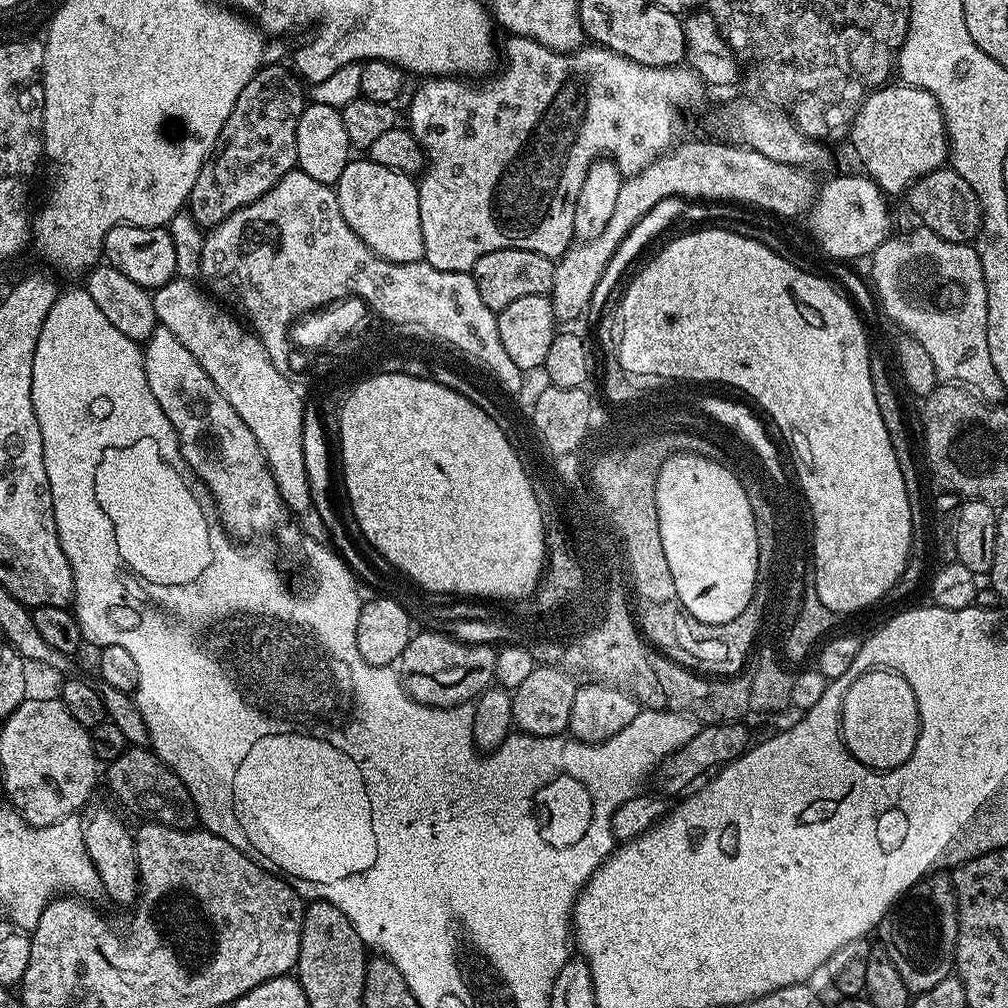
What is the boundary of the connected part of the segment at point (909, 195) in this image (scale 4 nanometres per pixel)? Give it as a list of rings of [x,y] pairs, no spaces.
[[[950,166],[934,170],[920,180],[915,180],[906,193],[906,199],[913,214],[920,219],[917,221],[934,234],[938,234],[938,238],[946,238],[946,242],[966,244],[975,241],[980,233],[980,200],[974,190],[970,190],[966,178],[959,176]]]

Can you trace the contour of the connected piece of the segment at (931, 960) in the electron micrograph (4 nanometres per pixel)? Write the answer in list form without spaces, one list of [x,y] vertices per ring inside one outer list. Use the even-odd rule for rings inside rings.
[[[934,872],[913,886],[907,896],[897,900],[890,909],[878,929],[879,943],[890,954],[890,962],[898,966],[898,974],[902,974],[902,982],[906,982],[909,993],[919,994],[926,990],[934,990],[938,982],[953,975],[956,962],[956,939],[960,929],[960,910],[956,907],[956,892],[952,888],[951,875]]]

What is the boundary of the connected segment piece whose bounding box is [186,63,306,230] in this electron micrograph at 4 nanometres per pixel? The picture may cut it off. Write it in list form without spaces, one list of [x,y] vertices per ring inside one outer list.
[[[270,64],[256,71],[254,78],[246,82],[242,94],[238,94],[238,102],[234,102],[234,110],[230,110],[230,118],[226,118],[226,126],[222,126],[218,134],[219,147],[204,161],[198,174],[198,182],[194,182],[194,190],[190,190],[188,195],[186,212],[189,212],[204,230],[215,228],[242,206],[262,198],[262,194],[266,194],[285,174],[297,167],[296,131],[298,118],[306,107],[306,88],[295,71],[287,72],[280,64]]]

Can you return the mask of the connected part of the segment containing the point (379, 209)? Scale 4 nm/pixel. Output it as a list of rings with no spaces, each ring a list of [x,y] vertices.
[[[367,158],[349,159],[346,170],[342,170],[342,178],[334,185],[338,210],[342,218],[346,218],[346,226],[366,242],[366,246],[374,254],[378,254],[391,264],[415,264],[423,261],[424,247],[422,246],[422,218],[418,218],[417,181],[407,172],[390,170],[386,166],[378,166]]]

